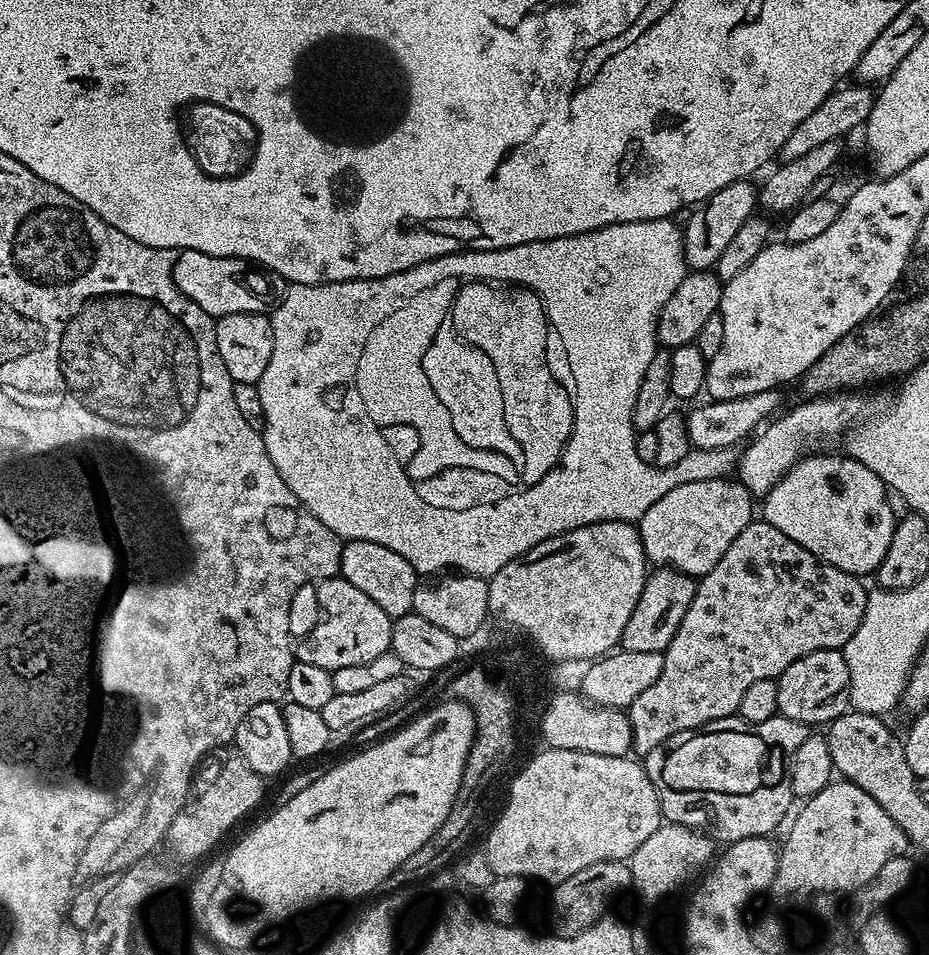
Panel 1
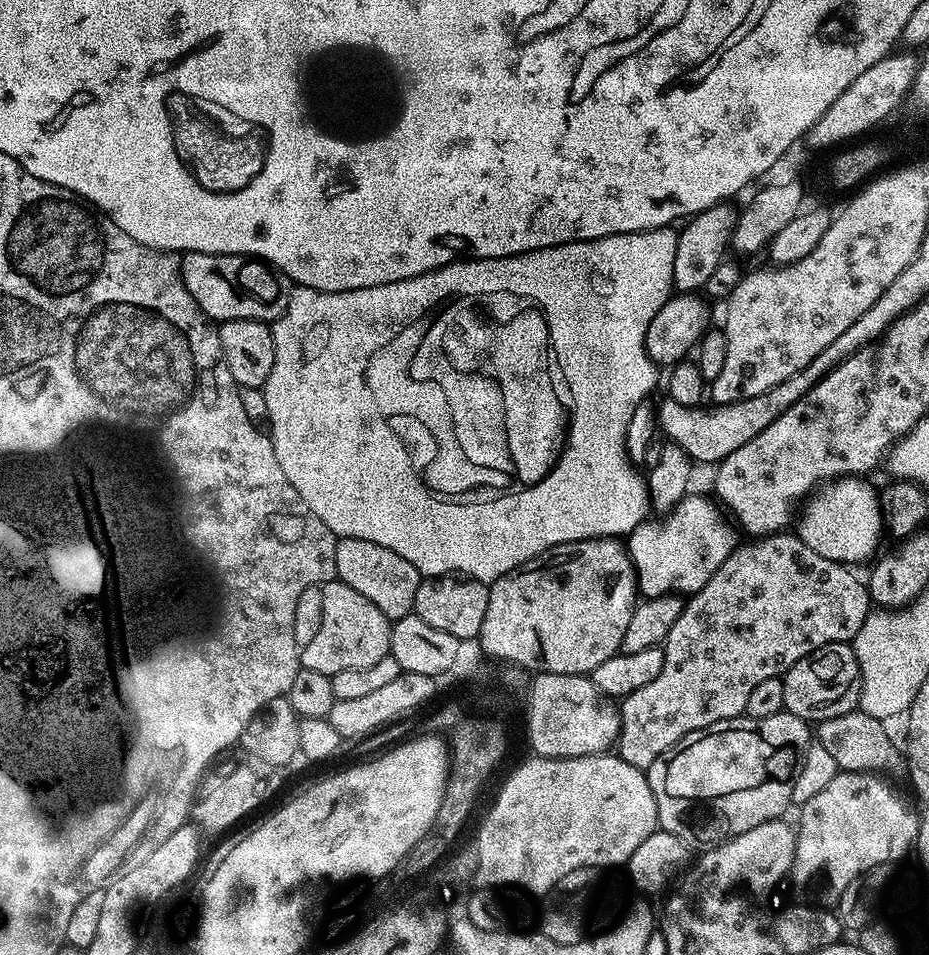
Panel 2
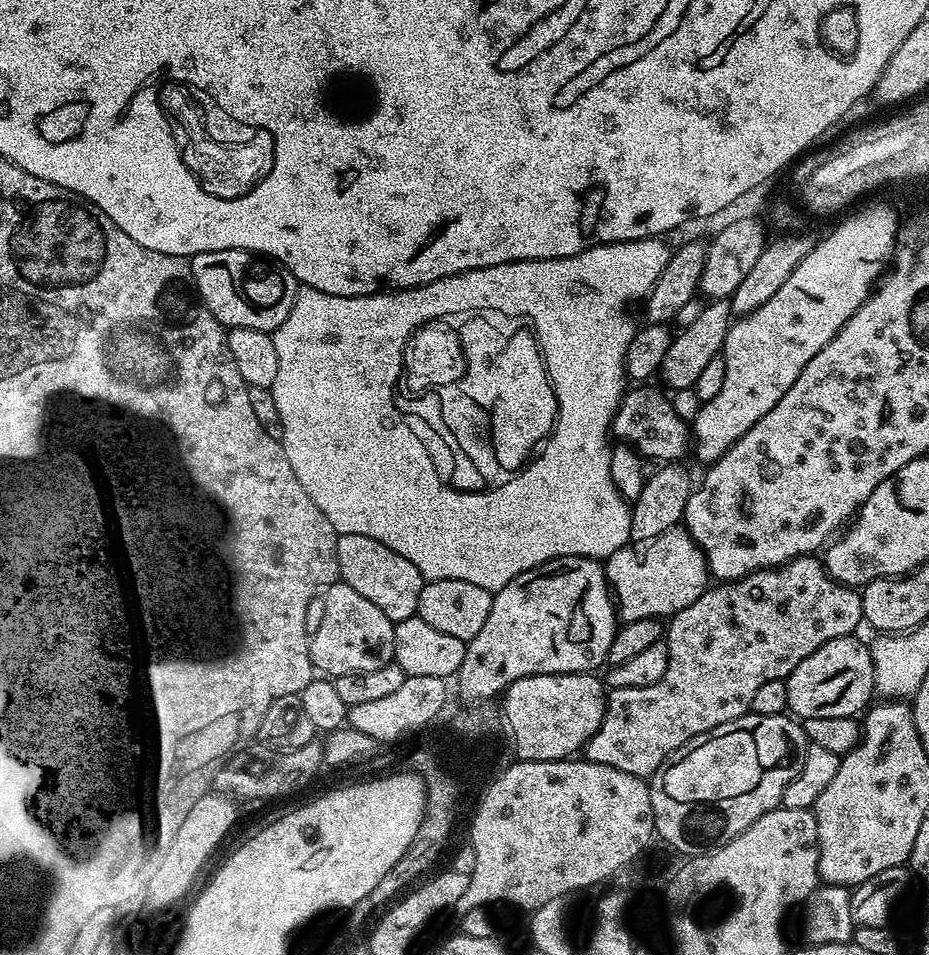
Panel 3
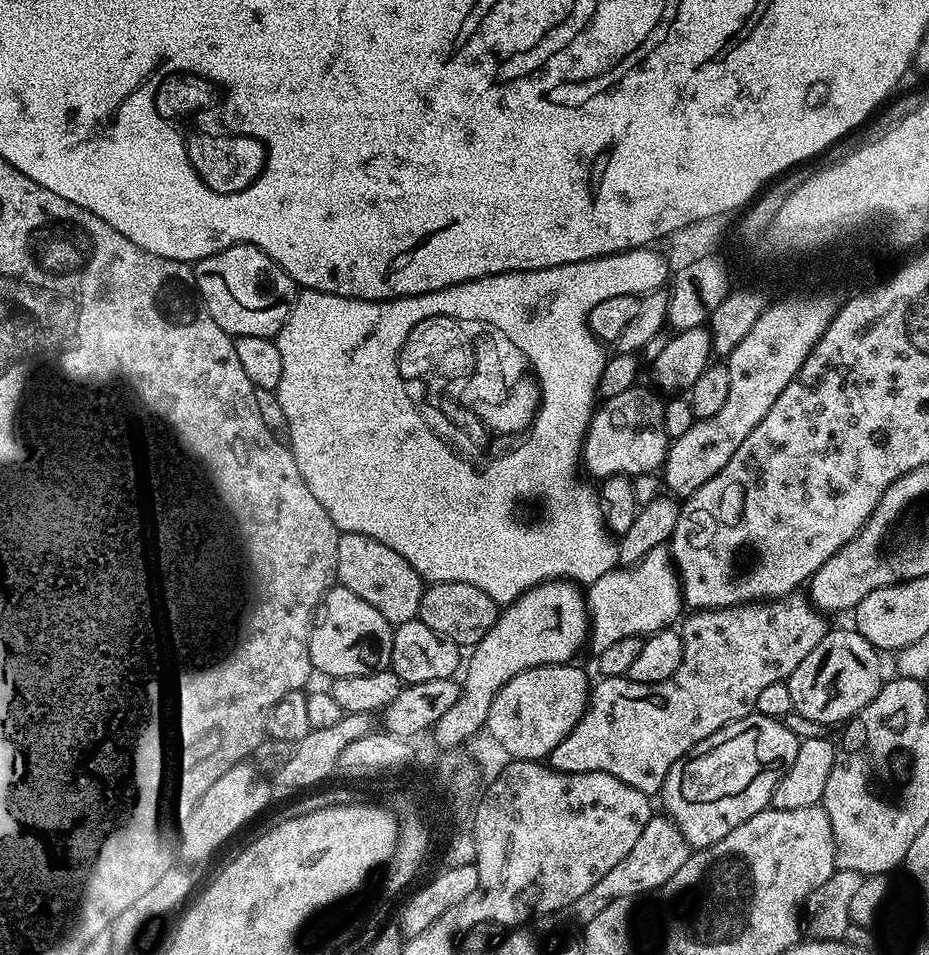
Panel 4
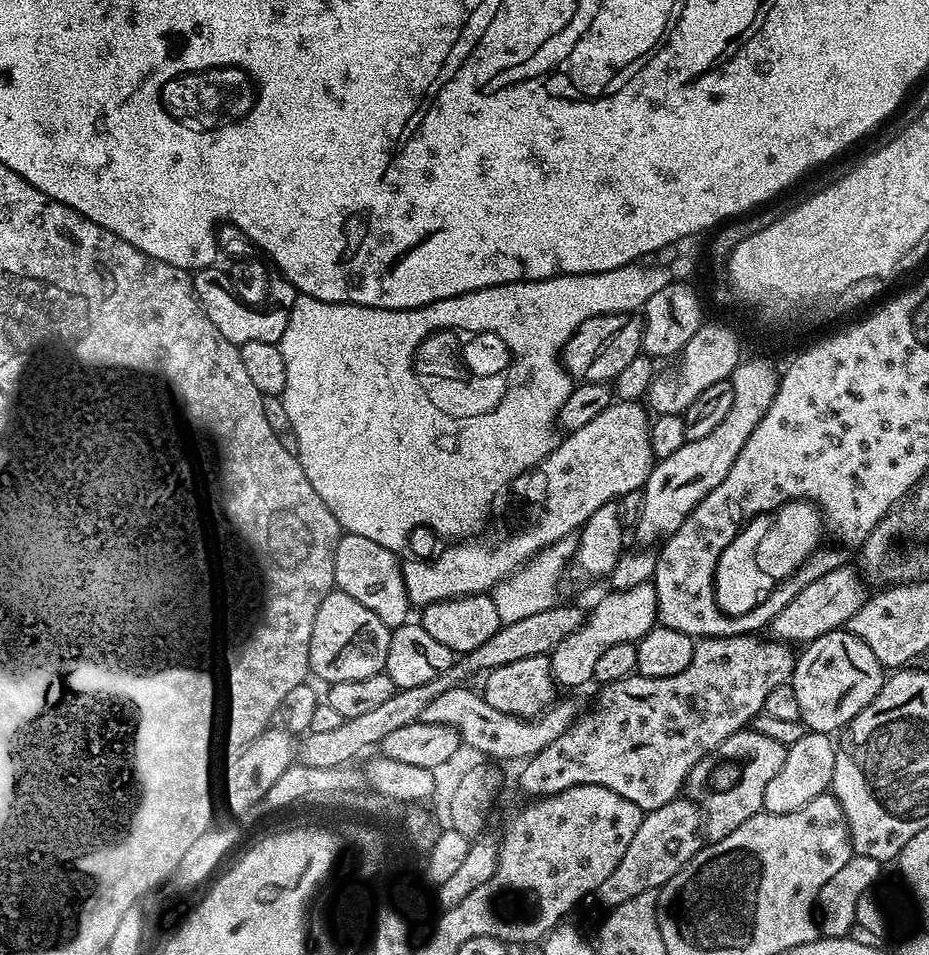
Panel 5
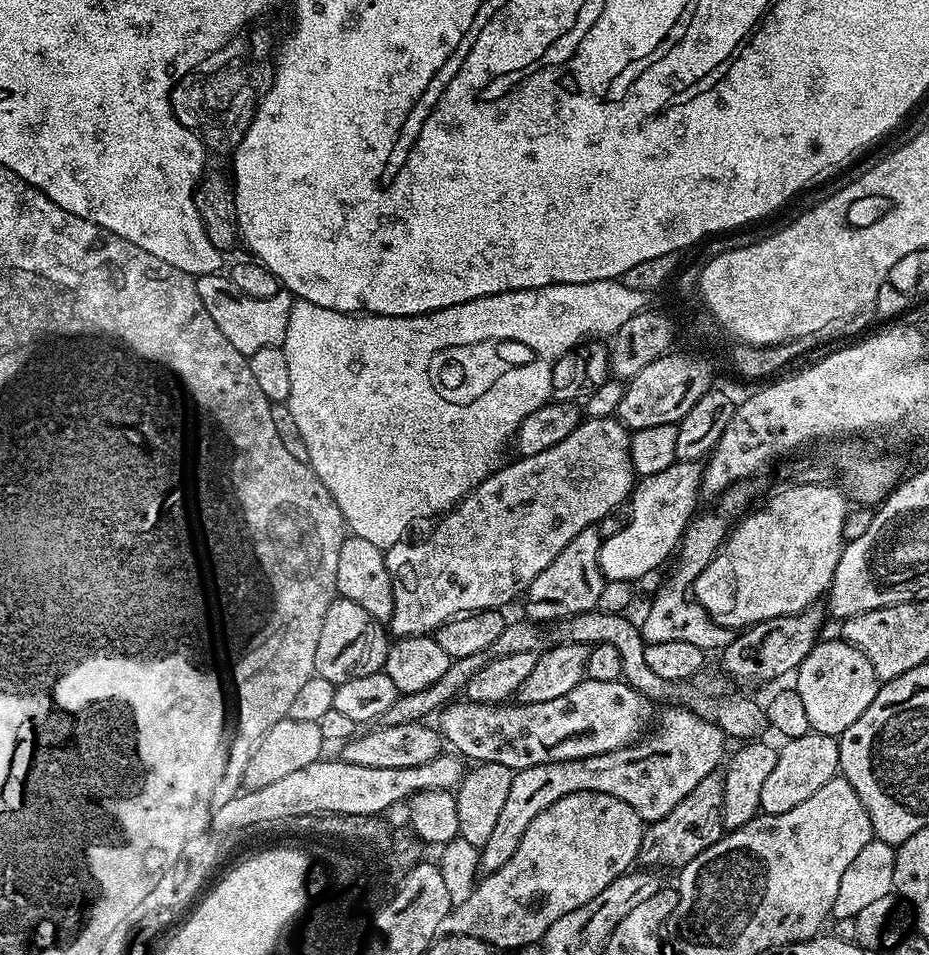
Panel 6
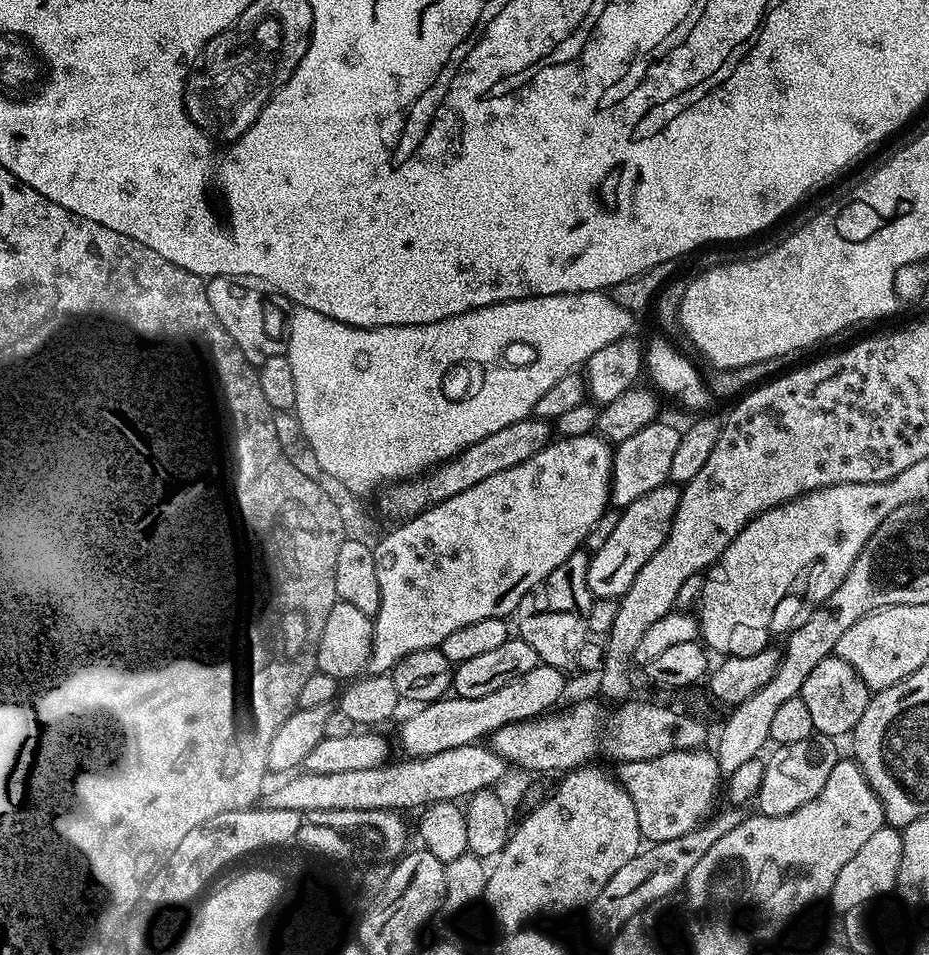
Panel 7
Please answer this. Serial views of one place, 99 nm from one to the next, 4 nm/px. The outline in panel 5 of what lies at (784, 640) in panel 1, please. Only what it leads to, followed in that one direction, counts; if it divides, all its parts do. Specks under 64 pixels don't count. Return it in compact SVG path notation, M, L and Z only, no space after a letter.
M760 634L700 638L694 646L694 658L682 674L670 678L646 678L633 674L599 689L600 697L592 712L577 715L575 722L550 746L523 761L520 788L528 798L556 796L579 784L606 786L626 802L634 802L640 811L653 812L658 806L677 799L690 770L702 757L714 751L730 734L749 727L753 717L761 715L766 697L774 686L791 681L797 653L785 641L763 640Z

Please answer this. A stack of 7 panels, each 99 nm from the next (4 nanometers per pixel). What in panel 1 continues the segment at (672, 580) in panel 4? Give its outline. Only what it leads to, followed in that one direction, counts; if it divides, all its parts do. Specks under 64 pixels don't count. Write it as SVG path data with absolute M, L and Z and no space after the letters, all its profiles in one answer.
M736 478L674 486L638 522L644 555L653 565L677 568L693 578L705 576L718 558L730 550L730 542L742 534L746 525L753 523L752 503L752 493Z

